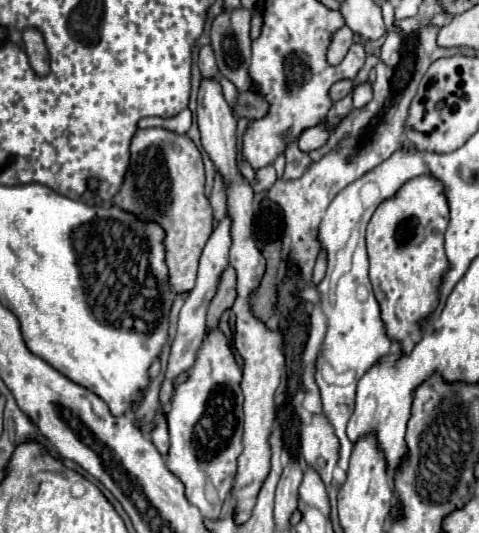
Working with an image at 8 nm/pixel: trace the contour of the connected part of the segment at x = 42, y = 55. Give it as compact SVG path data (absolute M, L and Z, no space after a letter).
M26 28L22 32L22 40L24 40L24 48L30 58L32 68L38 74L48 74L48 50L46 50L42 32L36 28Z

